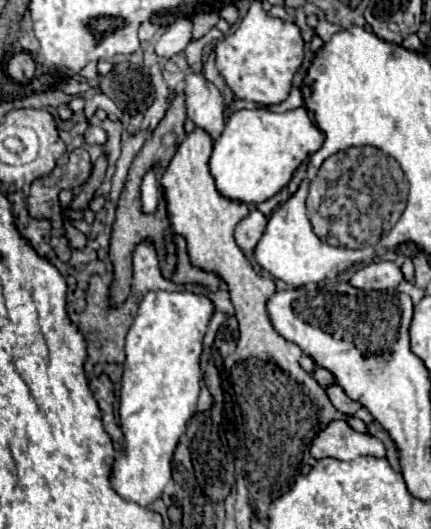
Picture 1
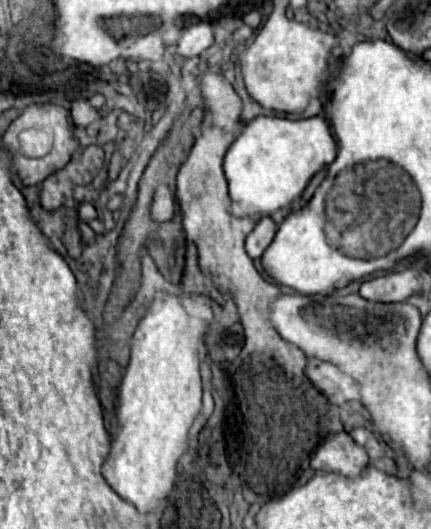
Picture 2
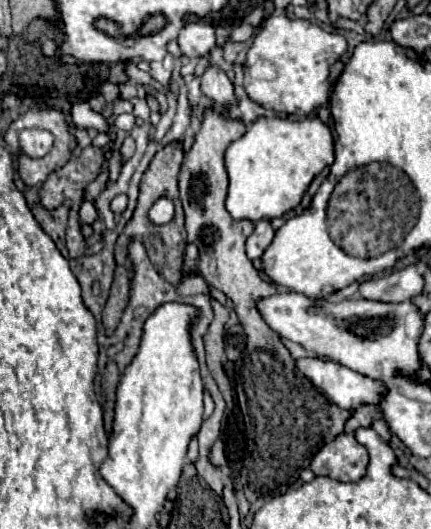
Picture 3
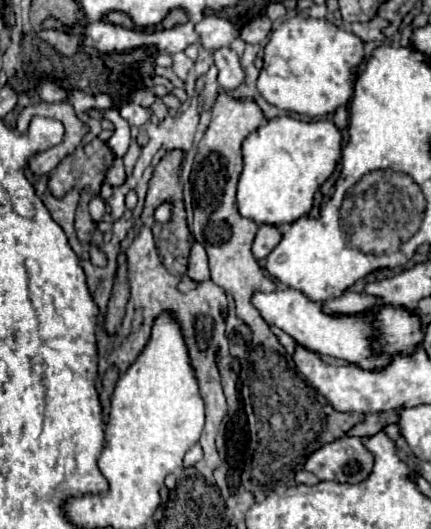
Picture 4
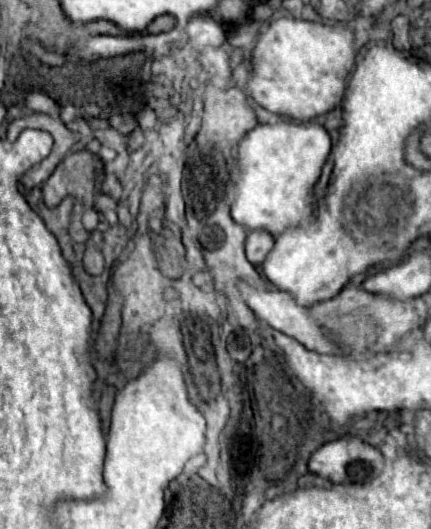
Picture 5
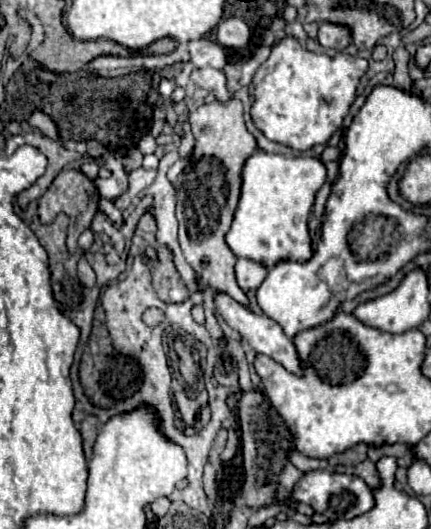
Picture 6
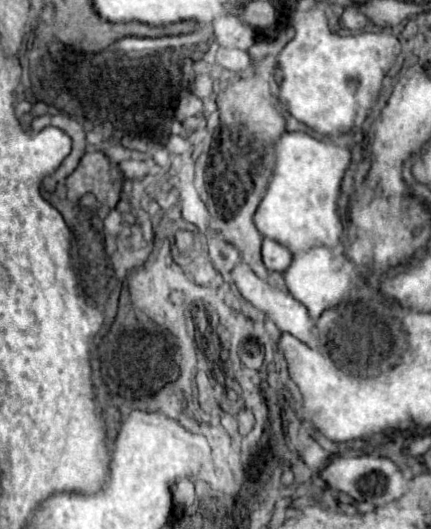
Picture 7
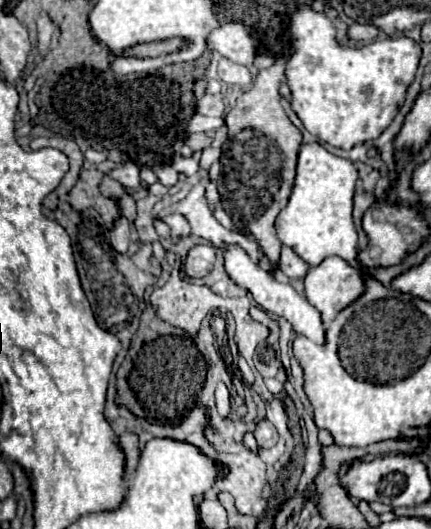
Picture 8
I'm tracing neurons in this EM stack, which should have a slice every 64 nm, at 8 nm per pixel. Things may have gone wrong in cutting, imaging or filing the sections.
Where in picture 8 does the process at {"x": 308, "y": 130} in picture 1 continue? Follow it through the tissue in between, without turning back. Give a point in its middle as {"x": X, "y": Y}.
{"x": 318, "y": 223}

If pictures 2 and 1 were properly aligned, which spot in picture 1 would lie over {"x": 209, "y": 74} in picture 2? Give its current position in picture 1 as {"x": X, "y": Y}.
{"x": 190, "y": 71}

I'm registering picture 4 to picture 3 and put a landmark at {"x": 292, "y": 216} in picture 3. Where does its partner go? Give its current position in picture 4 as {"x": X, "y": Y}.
{"x": 299, "y": 215}

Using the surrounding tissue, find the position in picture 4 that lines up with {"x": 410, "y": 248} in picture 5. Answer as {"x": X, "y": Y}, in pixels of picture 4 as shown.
{"x": 416, "y": 252}

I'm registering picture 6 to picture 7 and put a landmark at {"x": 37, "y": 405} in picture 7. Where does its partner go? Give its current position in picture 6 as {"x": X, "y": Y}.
{"x": 11, "y": 424}

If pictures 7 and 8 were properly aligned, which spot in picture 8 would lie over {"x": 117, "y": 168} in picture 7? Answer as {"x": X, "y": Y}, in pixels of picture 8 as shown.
{"x": 116, "y": 185}

